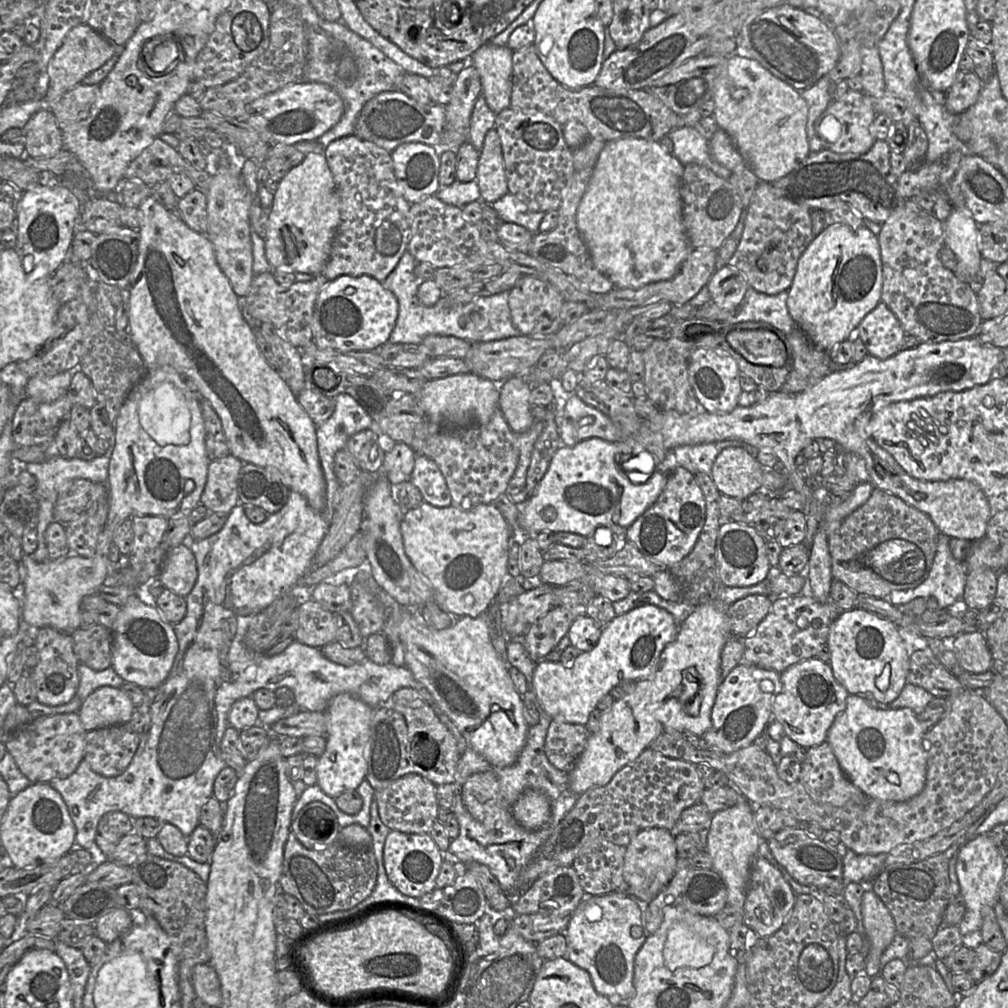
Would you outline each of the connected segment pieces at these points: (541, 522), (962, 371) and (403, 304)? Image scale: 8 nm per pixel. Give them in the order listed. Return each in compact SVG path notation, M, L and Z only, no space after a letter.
M589 438L572 447L561 445L553 455L550 465L534 494L524 504L516 504L520 510L519 525L524 532L529 536L536 536L542 531L571 532L587 538L594 534L597 527L627 529L658 499L666 485L667 474L656 468L645 482L633 482L621 468L621 465L623 465L623 461L628 462L637 455L630 459L627 459L627 455L623 453L621 456L623 459L619 462L617 442L609 442L600 438Z
M974 336L958 341L920 343L887 359L868 354L850 367L830 370L820 381L800 393L787 394L779 390L770 393L762 402L750 407L738 405L725 414L704 410L692 414L660 411L653 419L645 421L650 429L662 435L670 450L726 439L740 439L758 449L770 449L784 464L785 476L797 473L795 458L808 440L830 438L842 450L864 459L874 488L889 492L928 515L939 533L973 541L984 536L991 517L983 491L965 479L927 481L909 476L874 441L866 428L872 416L891 403L931 397L946 391L964 391L985 384L996 375L996 368L1003 360L1003 349L983 344Z
M406 250L398 264L382 285L390 290L398 301L398 317L389 343L420 344L427 335L455 336L470 343L501 340L522 335L513 325L508 304L509 291L477 298L467 304L450 305L442 296L433 306L424 306L417 297L419 280L414 273L417 261Z

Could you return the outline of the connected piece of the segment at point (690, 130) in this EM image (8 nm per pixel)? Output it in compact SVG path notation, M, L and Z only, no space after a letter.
M694 127L672 129L667 136L672 140L673 155L683 164L695 163L712 170L717 176L728 179L730 170L719 164L709 150L709 141Z

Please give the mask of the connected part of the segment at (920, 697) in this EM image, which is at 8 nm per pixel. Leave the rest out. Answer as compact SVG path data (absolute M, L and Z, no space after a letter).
M906 683L898 698L890 704L879 703L870 693L859 695L874 709L891 710L907 707L912 709L916 715L921 714L928 703L935 698L924 688L910 683Z

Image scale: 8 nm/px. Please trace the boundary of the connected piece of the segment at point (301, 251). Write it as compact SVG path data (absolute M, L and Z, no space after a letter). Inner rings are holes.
M307 153L304 160L279 182L269 211L265 238L271 269L319 275L330 256L340 223L340 199L324 153Z

